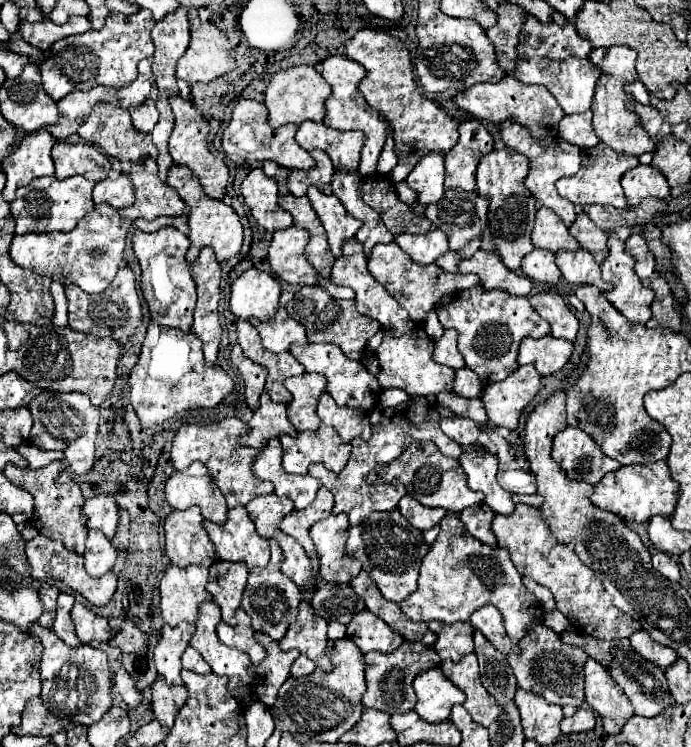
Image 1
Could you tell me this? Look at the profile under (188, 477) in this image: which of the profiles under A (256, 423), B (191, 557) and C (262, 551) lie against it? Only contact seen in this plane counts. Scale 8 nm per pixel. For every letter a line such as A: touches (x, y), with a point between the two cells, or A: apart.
A: apart
B: touches (189, 507)
C: touches (218, 523)

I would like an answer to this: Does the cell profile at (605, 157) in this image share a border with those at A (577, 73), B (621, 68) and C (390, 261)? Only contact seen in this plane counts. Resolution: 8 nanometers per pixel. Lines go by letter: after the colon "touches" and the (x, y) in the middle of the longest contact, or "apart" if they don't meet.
A: apart
B: touches (618, 151)
C: apart

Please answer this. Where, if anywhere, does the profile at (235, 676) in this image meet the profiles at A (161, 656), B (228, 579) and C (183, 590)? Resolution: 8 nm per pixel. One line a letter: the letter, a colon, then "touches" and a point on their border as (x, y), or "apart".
A: touches (192, 634)
B: touches (219, 609)
C: touches (198, 609)

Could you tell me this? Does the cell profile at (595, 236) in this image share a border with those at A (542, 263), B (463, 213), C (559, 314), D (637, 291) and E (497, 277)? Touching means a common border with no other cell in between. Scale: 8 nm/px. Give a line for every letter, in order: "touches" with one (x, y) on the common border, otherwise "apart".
A: apart
B: apart
C: apart
D: touches (607, 248)
E: apart

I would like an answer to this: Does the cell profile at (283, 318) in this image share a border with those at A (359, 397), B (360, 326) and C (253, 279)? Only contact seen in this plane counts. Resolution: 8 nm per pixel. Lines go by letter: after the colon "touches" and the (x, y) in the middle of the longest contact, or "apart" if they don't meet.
A: touches (297, 343)
B: touches (298, 323)
C: touches (266, 321)

